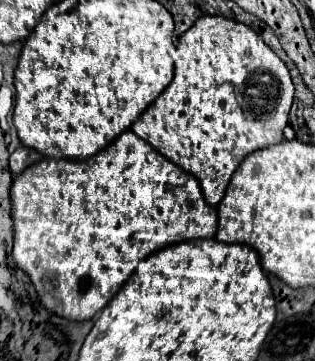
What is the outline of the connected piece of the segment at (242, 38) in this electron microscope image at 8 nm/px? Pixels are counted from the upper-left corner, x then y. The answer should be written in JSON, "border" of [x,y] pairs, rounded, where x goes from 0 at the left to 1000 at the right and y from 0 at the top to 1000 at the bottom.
{"border":[[[638,44],[562,122],[556,211],[505,271],[422,338],[416,360],[473,393],[511,432],[581,465],[632,499],[638,532],[663,571],[689,571],[727,515],[727,493],[765,443],[841,404],[898,388],[917,299],[930,283],[930,227],[892,161],[829,111],[829,100],[714,44]]]}

